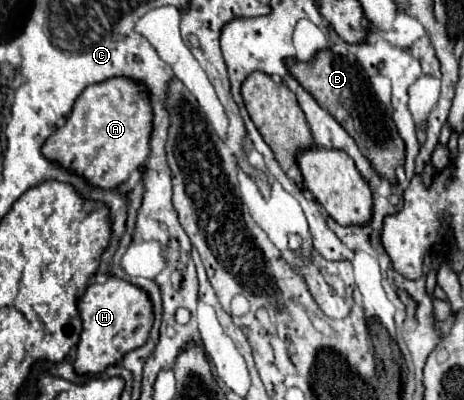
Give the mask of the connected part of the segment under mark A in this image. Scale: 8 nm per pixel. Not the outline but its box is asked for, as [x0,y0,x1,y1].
[42,77,152,189]

